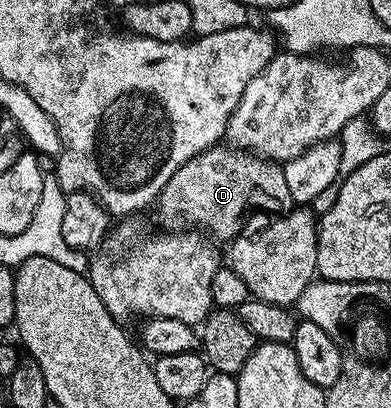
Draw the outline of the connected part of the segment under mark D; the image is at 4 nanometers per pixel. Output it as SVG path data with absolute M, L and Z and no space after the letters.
M218 143L210 147L207 151L203 151L191 159L187 159L187 163L183 167L179 167L179 171L175 171L175 175L171 175L171 179L167 179L167 183L163 187L156 209L158 208L157 213L161 216L162 223L165 224L162 226L168 227L170 230L179 231L184 227L192 227L194 230L204 231L213 239L218 239L217 237L232 239L242 232L241 220L243 220L252 209L262 209L263 212L269 213L268 215L280 215L289 212L290 209L294 208L294 205L295 202L291 199L291 190L287 188L287 175L280 164L266 161L265 158L257 157L254 153L246 153L244 149L235 149L228 144Z

